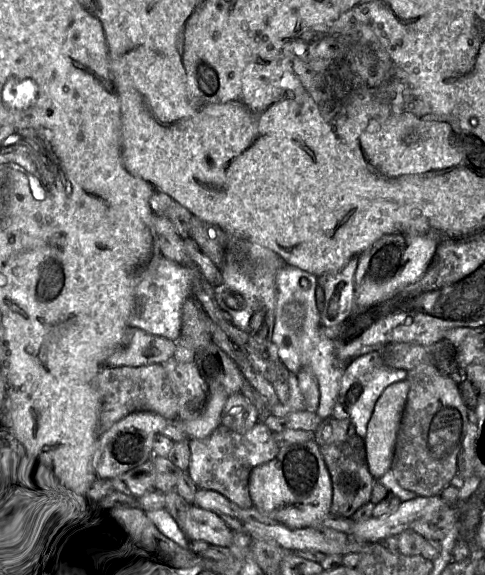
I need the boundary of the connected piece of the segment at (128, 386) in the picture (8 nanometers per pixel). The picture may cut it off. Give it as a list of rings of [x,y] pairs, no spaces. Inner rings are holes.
[[[162,364],[141,367],[102,367],[95,379],[100,396],[100,411],[95,433],[97,438],[125,416],[141,411],[153,412],[168,421],[177,419],[177,399]]]

